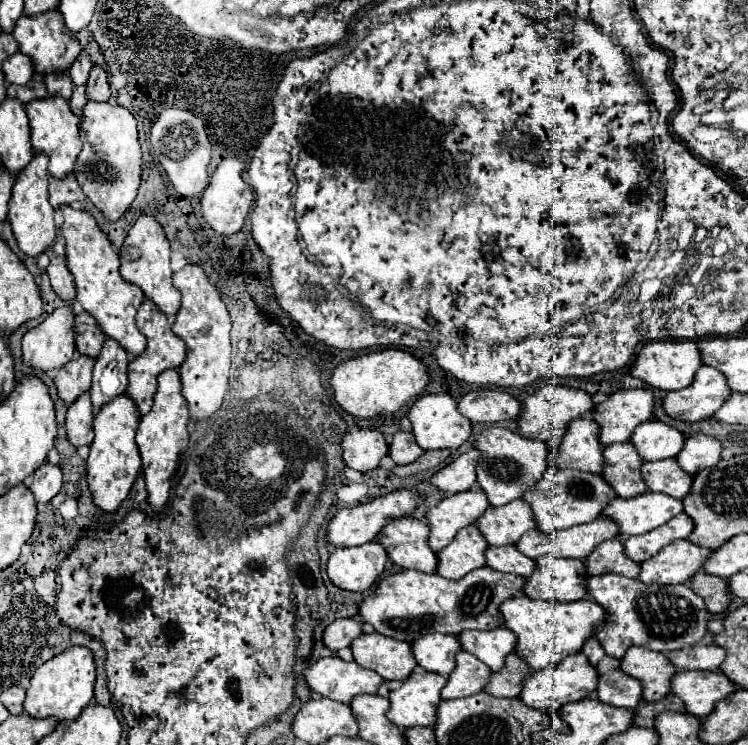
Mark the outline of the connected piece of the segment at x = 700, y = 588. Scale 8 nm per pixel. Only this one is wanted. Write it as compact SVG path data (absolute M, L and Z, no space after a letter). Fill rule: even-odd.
M703 571L695 573L691 579L691 589L703 597L707 611L711 613L723 613L731 601L731 595L727 595L727 581L719 579L717 575L707 575Z

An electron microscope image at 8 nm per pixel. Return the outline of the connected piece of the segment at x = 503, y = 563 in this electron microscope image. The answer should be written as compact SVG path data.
M515 545L513 547L487 547L485 559L487 559L485 561L487 567L501 573L515 573L521 577L529 577L535 571L535 561L515 551Z

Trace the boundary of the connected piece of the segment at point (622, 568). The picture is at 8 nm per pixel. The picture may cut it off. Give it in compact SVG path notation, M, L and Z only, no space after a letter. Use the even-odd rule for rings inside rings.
M607 539L595 547L585 559L585 573L589 577L593 575L603 575L603 573L617 573L623 577L637 577L639 575L639 563L631 561L623 553L623 543L621 539Z

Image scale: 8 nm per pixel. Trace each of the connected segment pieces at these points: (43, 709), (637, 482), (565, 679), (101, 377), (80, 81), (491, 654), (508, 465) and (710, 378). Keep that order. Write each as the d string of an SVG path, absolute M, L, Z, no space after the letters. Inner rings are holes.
M69 647L63 655L43 663L31 677L23 709L31 717L55 717L57 721L75 721L81 711L93 701L95 665L87 647Z
M613 443L607 445L603 449L603 479L607 479L607 483L615 489L615 493L623 499L627 497L635 497L647 491L647 485L643 485L643 477L641 477L641 459L635 451L635 447L631 447L631 443Z
M575 653L575 655L569 655L567 659L563 659L563 663L557 663L555 667L533 671L529 677L525 677L519 697L531 709L539 709L539 711L557 709L571 701L595 697L595 681L597 681L595 667L591 667L591 663L587 661L587 657L583 653Z
M111 339L105 341L93 369L93 385L89 389L93 411L97 413L117 395L123 395L127 389L127 353L123 347Z
M79 55L79 59L71 65L71 71L69 71L69 77L73 81L73 85L85 85L87 83L87 77L89 77L89 71L91 71L91 61L87 59L87 55Z
M505 627L491 631L463 631L457 639L463 651L475 655L491 671L503 669L503 657L515 651L515 633L509 633Z
M501 427L483 429L473 441L473 447L481 453L477 461L477 483L481 485L481 489L489 499L489 505L493 507L507 505L509 501L519 499L523 491L529 491L543 477L543 471L549 467L547 443L523 439L519 433L513 433Z
M699 367L689 387L671 391L663 397L663 409L673 419L695 423L713 417L729 395L731 389L727 389L723 373L715 371L713 367Z

